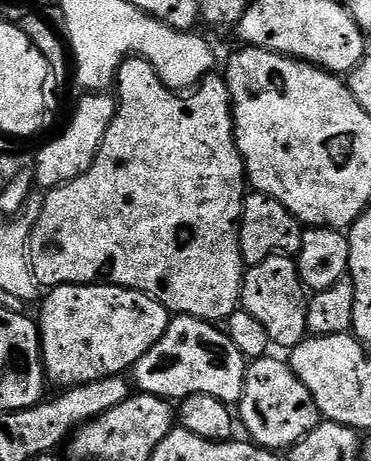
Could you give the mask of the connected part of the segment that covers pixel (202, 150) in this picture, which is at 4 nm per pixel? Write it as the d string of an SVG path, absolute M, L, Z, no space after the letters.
M126 57L124 63L117 68L117 76L115 78L115 100L117 102L117 110L115 111L115 119L111 123L111 127L107 127L107 135L103 139L103 143L99 147L97 157L91 163L91 167L86 173L80 173L73 181L68 181L65 185L60 185L57 189L50 189L44 194L45 202L41 205L41 214L37 217L37 222L32 222L31 232L29 235L29 263L33 266L33 277L37 280L38 286L52 287L54 285L91 285L97 282L105 282L110 285L121 285L124 289L134 289L140 293L146 293L148 297L154 297L159 304L164 305L170 314L180 315L183 317L197 317L200 321L208 321L210 323L224 322L234 311L241 305L241 283L243 280L243 262L241 260L241 206L245 203L247 196L247 178L245 176L245 161L241 157L241 152L237 146L237 138L233 135L233 107L229 103L229 88L225 82L224 76L210 75L196 86L192 91L182 95L180 92L168 89L161 82L157 70L151 67L149 61L144 61L141 57Z

